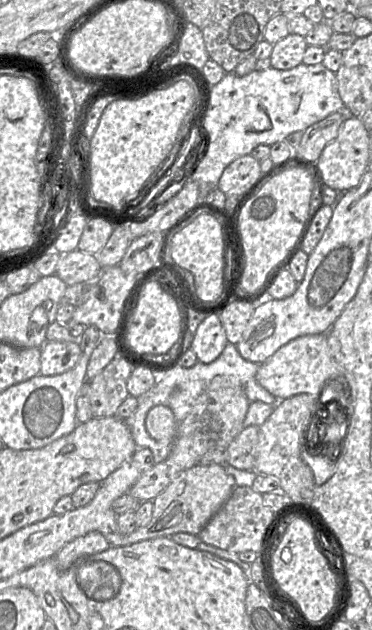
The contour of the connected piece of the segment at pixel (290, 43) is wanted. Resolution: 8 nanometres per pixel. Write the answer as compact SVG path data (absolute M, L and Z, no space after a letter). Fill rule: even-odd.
M288 34L283 39L273 44L269 57L271 67L278 70L288 70L300 63L307 48L304 36Z

